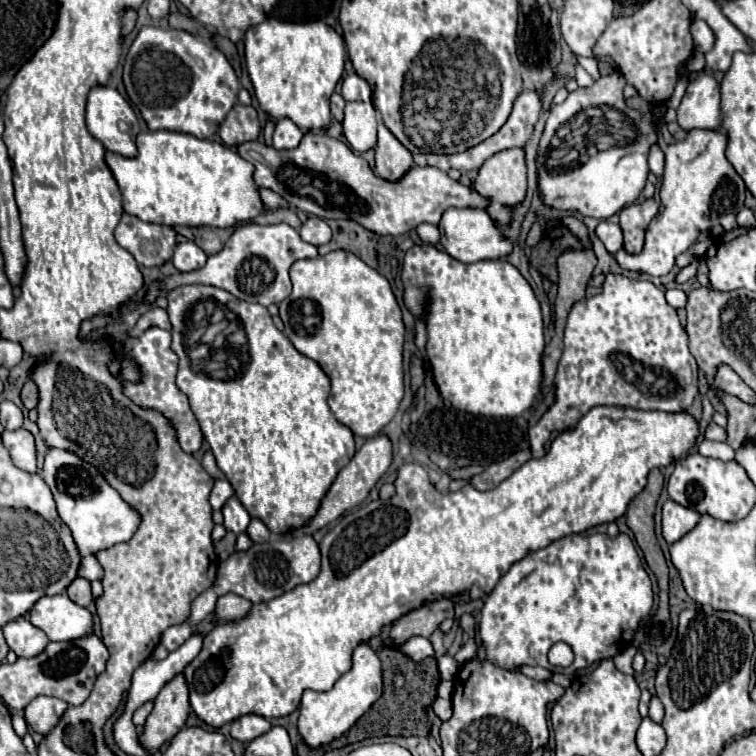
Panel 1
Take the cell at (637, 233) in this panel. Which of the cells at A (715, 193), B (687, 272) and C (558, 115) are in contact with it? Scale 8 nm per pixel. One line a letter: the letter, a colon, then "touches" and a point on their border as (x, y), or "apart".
A: touches (644, 235)
B: apart
C: touches (626, 206)

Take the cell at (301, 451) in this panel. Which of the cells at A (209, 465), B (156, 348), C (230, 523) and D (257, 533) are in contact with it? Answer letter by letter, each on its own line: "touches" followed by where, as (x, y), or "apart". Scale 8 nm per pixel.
A: touches (216, 463)
B: touches (181, 390)
C: touches (243, 506)
D: touches (264, 524)

